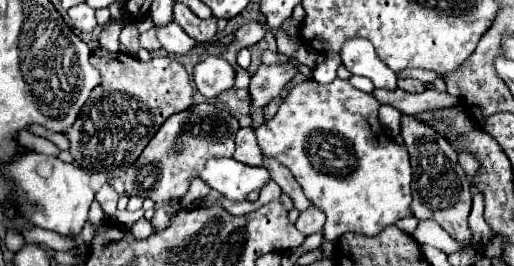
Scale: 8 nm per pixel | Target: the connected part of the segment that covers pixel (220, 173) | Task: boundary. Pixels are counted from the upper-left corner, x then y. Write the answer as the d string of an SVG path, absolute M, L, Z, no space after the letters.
M234 158L208 162L200 178L228 200L246 200L250 192L262 190L270 182L270 172L262 166L248 166Z

